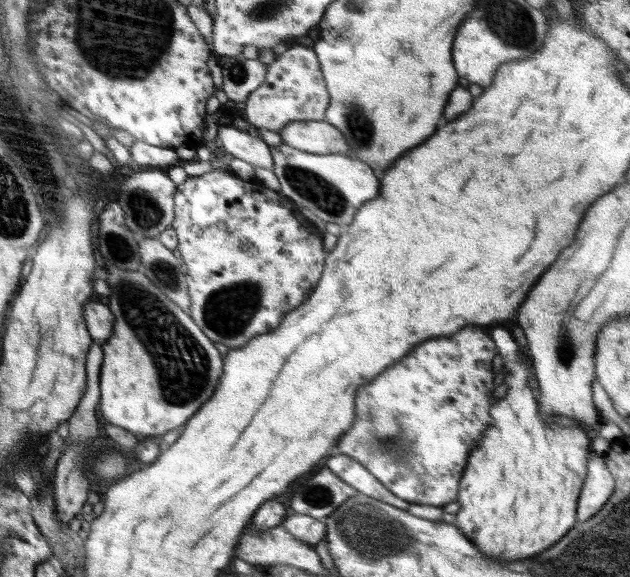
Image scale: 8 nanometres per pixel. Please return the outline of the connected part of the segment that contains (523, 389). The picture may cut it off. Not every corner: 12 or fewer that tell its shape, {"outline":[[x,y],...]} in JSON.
{"outline":[[508,329],[508,395],[468,457],[454,525],[486,557],[574,527],[591,438],[538,417]]}

